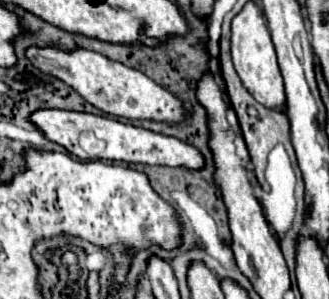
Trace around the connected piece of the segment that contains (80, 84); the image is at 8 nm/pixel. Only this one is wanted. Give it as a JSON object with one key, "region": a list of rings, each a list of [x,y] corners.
{"region":[[[29,48],[27,58],[45,74],[53,74],[73,90],[77,90],[89,104],[95,108],[129,120],[155,120],[155,122],[183,122],[187,118],[187,110],[183,102],[145,76],[141,70],[129,68],[121,62],[113,62],[91,50],[75,50],[61,52],[55,48]]]}

